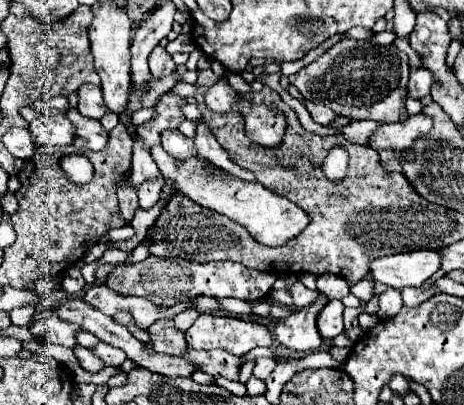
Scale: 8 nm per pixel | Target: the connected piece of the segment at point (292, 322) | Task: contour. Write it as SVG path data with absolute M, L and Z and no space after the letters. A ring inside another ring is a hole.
M320 293L312 305L302 307L300 311L292 313L290 317L278 321L276 339L294 351L318 349L322 345L322 337L320 337L316 319L326 303L328 303L328 297Z

